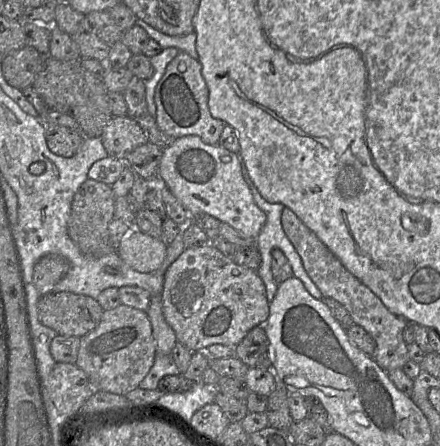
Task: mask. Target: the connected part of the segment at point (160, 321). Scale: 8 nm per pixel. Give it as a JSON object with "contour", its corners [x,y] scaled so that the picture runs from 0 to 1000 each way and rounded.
{"contour":[[[345,659],[332,697],[341,715],[355,787],[359,794],[389,796],[405,767],[395,742],[377,722],[368,700],[366,659]]]}

